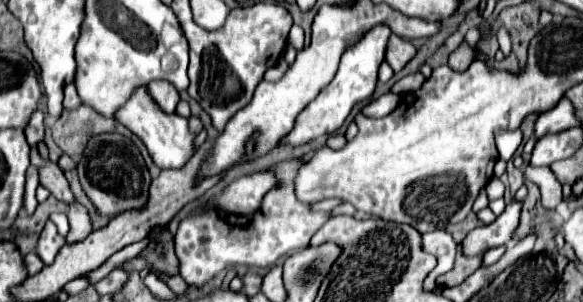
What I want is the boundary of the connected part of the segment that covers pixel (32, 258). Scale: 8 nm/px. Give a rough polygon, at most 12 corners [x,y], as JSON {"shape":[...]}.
{"shape":[[34,251],[24,255],[28,275],[36,275],[44,267]]}

